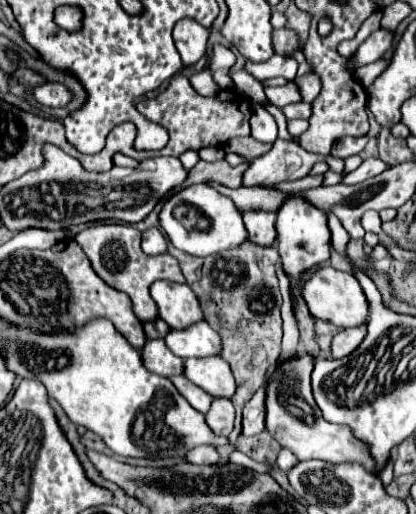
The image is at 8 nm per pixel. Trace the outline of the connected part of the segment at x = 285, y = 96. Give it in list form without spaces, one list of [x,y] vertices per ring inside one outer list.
[[[290,81],[290,87],[265,87],[265,95],[279,109],[301,99],[299,97],[299,89],[297,89],[297,85],[293,81]]]

